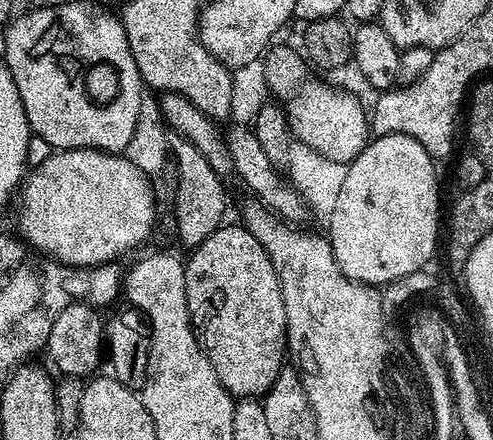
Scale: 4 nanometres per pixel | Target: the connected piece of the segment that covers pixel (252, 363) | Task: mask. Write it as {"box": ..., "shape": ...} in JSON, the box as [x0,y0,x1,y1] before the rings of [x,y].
{"box":[185,225,287,400],"shape":[[[242,225],[218,227],[188,255],[191,256],[185,259],[185,297],[191,327],[205,357],[209,357],[209,365],[213,365],[219,383],[225,385],[236,400],[266,395],[280,371],[284,370],[287,349],[285,301],[281,297],[281,285],[273,261],[269,261],[261,241],[257,241],[257,237]]]}

